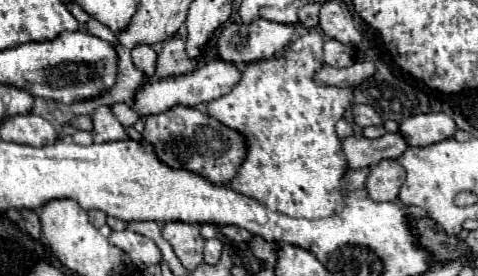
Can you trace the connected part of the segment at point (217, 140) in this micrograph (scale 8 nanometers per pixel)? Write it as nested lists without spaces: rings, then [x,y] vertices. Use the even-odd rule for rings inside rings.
[[[177,105],[165,113],[146,117],[143,139],[153,145],[159,161],[167,167],[193,171],[215,185],[229,183],[245,157],[245,141],[241,133],[193,107]]]

